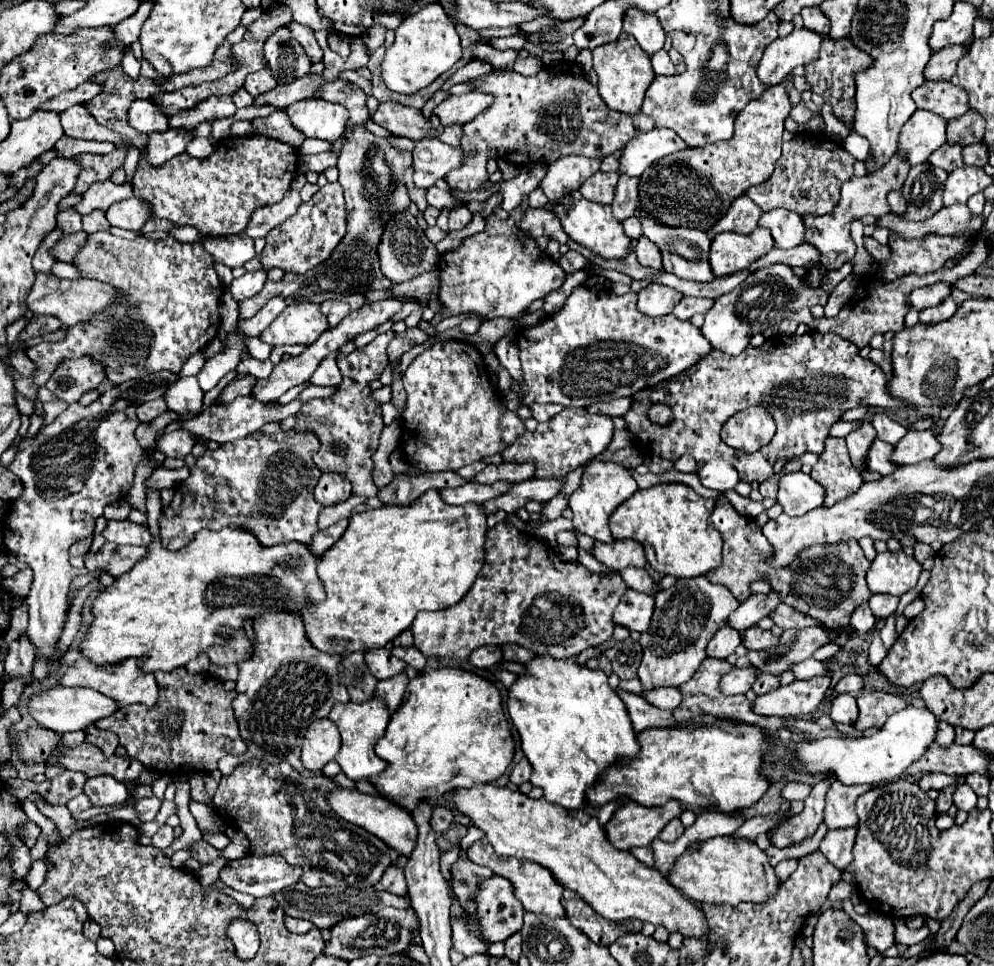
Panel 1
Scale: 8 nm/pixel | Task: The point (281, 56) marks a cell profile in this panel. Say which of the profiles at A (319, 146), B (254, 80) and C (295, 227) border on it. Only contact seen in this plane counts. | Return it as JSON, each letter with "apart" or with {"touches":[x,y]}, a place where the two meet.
{"A":"apart","B":{"touches":[273,77]},"C":"apart"}

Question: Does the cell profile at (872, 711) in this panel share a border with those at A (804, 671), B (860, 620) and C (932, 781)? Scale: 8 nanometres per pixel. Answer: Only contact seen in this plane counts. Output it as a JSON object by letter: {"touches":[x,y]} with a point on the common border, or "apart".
{"A":"apart","B":"apart","C":"apart"}

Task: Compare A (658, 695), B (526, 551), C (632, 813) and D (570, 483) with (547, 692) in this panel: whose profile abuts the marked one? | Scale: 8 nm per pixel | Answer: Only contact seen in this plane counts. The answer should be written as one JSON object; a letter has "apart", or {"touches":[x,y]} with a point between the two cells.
{"A":"apart","B":{"touches":[552,656]},"C":{"touches":[613,813]},"D":"apart"}

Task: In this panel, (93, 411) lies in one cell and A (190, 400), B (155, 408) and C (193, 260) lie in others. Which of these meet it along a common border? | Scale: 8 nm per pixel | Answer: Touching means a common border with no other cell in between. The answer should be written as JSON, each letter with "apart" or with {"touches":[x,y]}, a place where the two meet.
{"A":{"touches":[169,386]},"B":{"touches":[141,403]},"C":{"touches":[147,375]}}

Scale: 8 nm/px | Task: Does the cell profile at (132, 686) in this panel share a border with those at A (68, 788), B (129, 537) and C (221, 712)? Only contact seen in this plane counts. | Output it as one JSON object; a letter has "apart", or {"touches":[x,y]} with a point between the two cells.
{"A":"apart","B":"apart","C":{"touches":[145,705]}}

